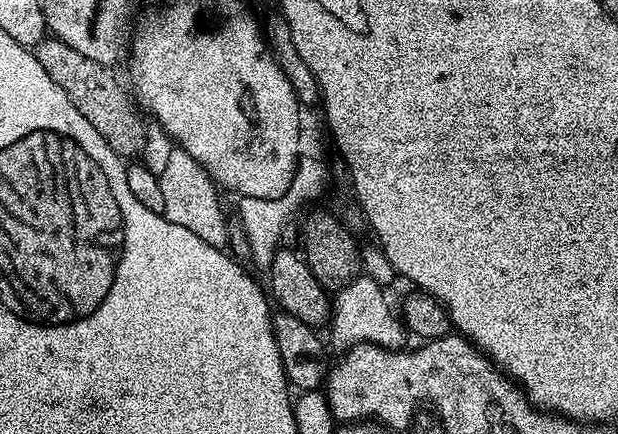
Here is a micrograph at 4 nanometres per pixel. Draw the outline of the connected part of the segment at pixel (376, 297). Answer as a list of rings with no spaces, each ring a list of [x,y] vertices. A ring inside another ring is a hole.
[[[358,275],[347,287],[336,290],[331,301],[331,326],[333,341],[341,351],[352,345],[378,345],[384,349],[401,349],[407,330],[402,318],[385,302],[385,293],[377,281]],[[394,313],[394,314],[393,314]]]

